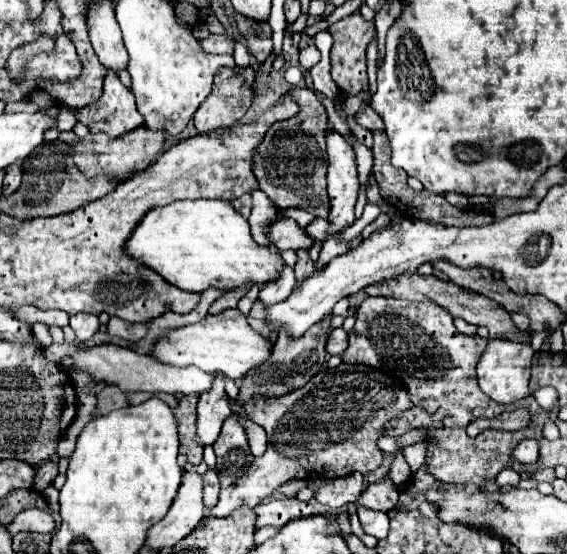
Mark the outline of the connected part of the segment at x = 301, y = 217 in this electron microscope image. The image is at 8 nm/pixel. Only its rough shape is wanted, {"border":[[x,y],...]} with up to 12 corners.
{"border":[[287,210],[279,216],[293,218],[301,228],[313,222],[313,216],[303,210]]}

